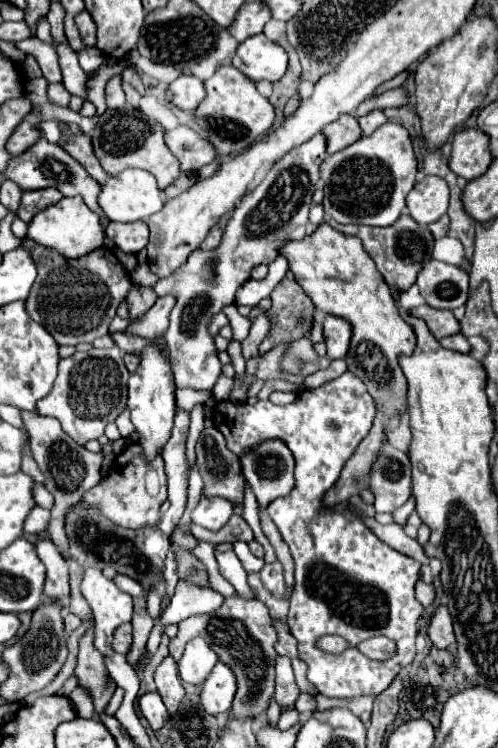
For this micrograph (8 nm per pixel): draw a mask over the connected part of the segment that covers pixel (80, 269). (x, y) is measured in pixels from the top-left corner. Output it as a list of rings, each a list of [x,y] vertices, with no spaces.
[[[26,238],[20,240],[20,246],[30,252],[38,268],[38,276],[26,298],[26,312],[30,318],[42,324],[60,346],[94,342],[98,336],[108,334],[108,324],[116,316],[116,308],[130,288],[130,276],[114,252],[102,246],[80,258],[64,258],[56,250]]]

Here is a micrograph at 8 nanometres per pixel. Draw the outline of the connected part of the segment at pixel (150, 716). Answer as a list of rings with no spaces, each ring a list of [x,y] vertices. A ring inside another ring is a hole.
[[[158,692],[144,694],[138,704],[140,704],[140,710],[142,710],[144,718],[150,722],[150,726],[152,726],[154,732],[160,730],[170,720],[170,716],[166,712],[166,706],[164,706],[164,702],[162,702],[162,698],[160,698]]]

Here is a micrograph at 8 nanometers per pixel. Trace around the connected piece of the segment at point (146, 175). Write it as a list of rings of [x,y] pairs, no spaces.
[[[128,168],[120,172],[118,176],[108,178],[108,182],[102,186],[98,194],[98,204],[102,212],[108,216],[108,220],[114,222],[136,222],[136,220],[148,220],[150,214],[158,212],[162,208],[160,200],[160,188],[156,184],[156,178],[146,170]]]

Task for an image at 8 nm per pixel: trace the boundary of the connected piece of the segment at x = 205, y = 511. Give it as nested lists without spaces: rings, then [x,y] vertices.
[[[204,498],[200,500],[200,504],[196,506],[196,510],[192,512],[192,520],[194,524],[206,528],[206,530],[212,530],[212,532],[218,532],[226,522],[228,518],[234,514],[234,508],[228,500],[224,498]]]

